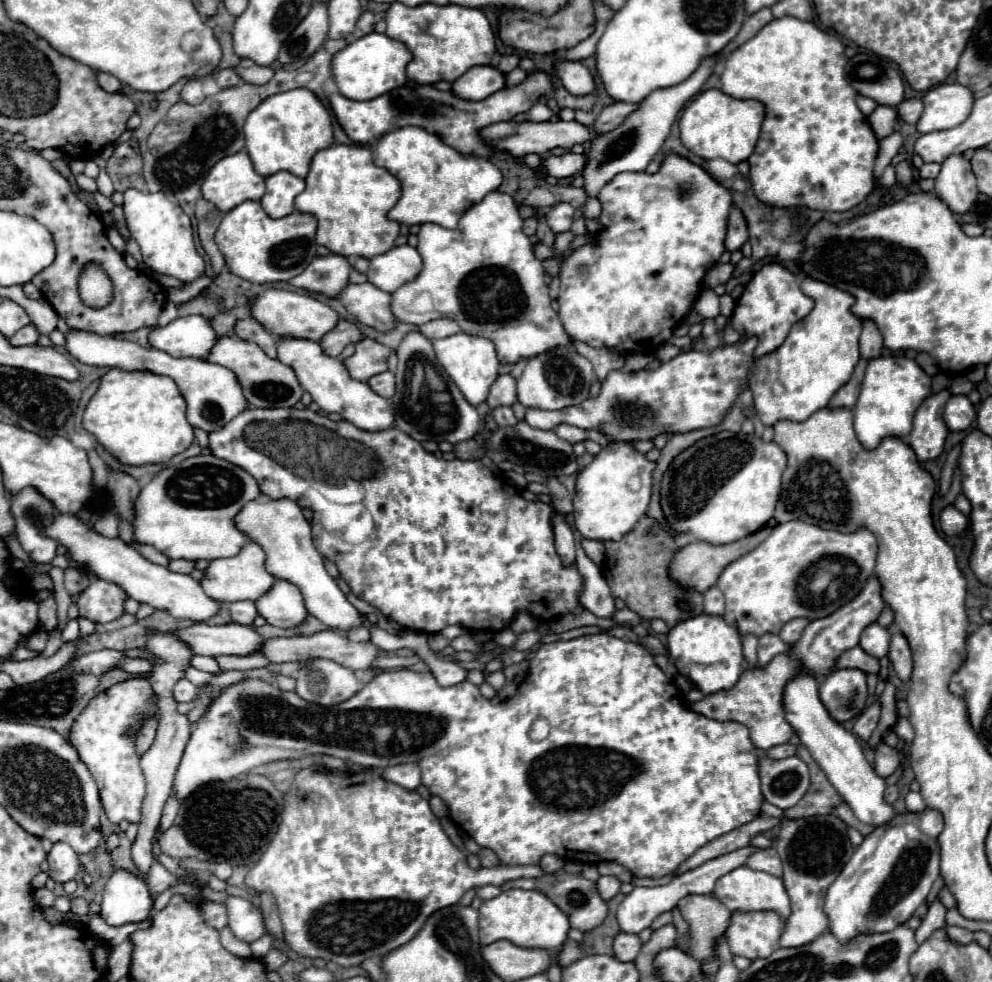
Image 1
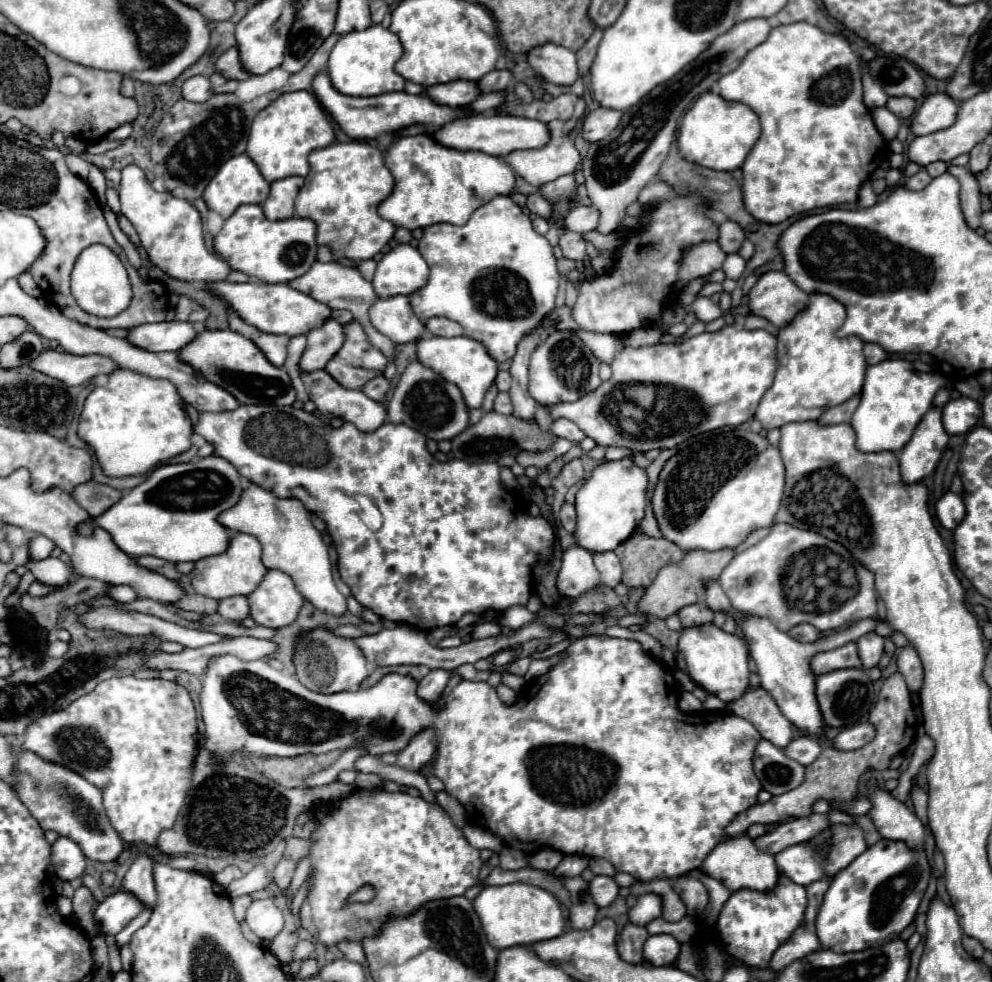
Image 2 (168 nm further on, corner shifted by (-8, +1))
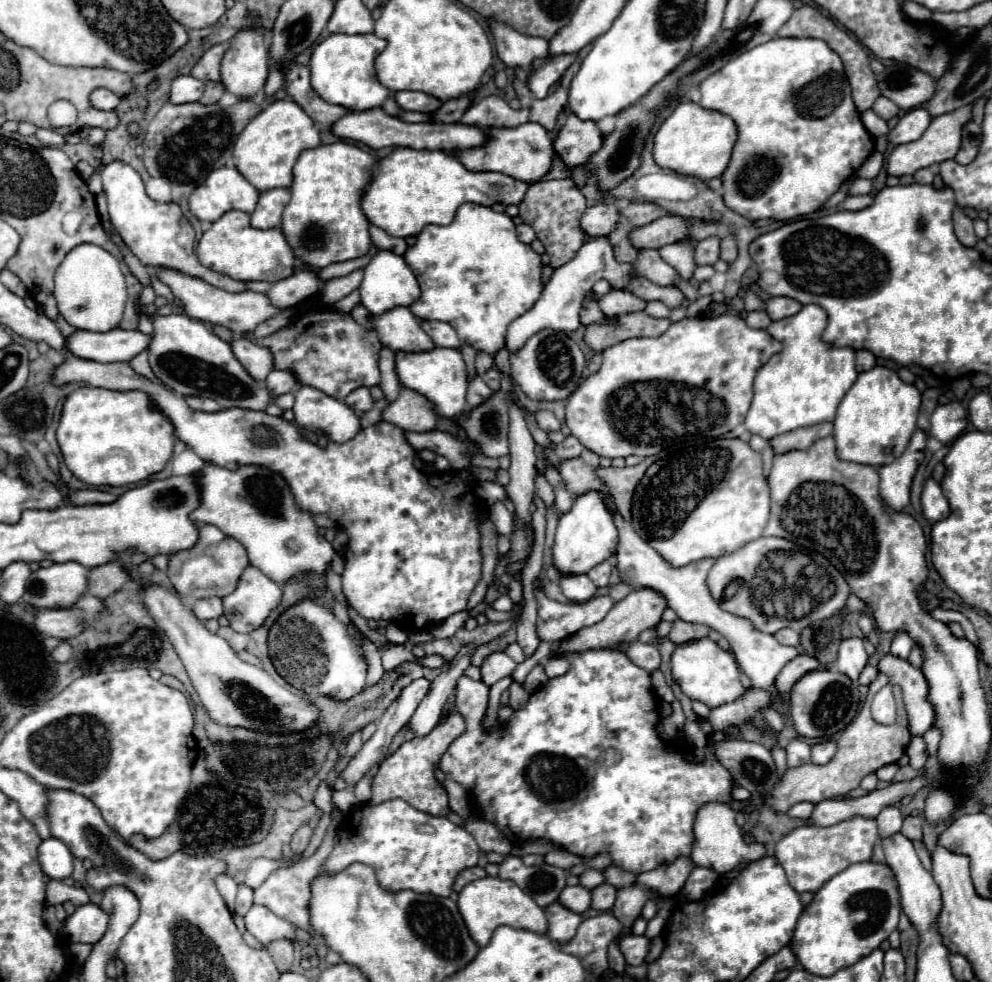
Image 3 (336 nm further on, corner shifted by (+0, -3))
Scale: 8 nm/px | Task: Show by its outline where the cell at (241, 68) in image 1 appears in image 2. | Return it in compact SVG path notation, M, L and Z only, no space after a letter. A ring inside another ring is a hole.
M229 47L223 55L219 55L219 59L215 61L215 71L227 79L237 79L237 81L249 77L247 71L241 67L237 47Z

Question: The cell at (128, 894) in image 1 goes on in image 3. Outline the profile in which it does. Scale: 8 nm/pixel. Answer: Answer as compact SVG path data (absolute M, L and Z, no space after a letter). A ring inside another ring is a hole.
M95 903L77 907L77 911L65 921L65 933L71 941L97 943L109 925L109 913Z

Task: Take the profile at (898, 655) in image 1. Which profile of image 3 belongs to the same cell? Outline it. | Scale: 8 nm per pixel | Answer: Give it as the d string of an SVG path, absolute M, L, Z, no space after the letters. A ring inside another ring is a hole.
M885 655L879 661L879 671L889 677L891 685L901 687L905 709L909 715L911 735L923 735L925 731L929 731L933 727L933 709L925 699L927 687L921 669L895 655Z

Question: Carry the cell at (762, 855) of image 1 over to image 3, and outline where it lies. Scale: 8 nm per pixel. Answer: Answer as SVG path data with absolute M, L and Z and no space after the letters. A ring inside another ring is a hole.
M853 817L831 827L801 825L783 835L783 839L775 845L775 859L785 869L785 875L797 893L803 891L815 893L823 883L827 883L837 873L845 871L849 865L859 861L869 861L875 839L877 839L877 823L875 819L865 819L865 817Z

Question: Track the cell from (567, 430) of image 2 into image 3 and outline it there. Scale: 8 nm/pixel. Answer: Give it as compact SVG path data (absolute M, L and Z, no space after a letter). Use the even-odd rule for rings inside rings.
M539 411L535 415L537 419L537 425L547 431L547 433L553 433L553 431L561 431L561 421L551 413L551 411Z

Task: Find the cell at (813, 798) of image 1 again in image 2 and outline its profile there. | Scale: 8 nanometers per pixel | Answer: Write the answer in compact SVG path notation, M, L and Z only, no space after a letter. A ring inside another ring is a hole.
M893 673L883 681L883 687L879 691L877 703L869 713L869 723L877 727L877 735L871 743L857 751L837 751L833 747L825 747L821 755L805 767L805 783L797 787L797 791L787 791L785 795L771 797L769 803L755 803L747 811L739 813L729 827L725 829L725 837L741 835L747 831L753 823L781 823L793 817L807 817L811 813L811 805L817 799L827 801L853 801L857 799L857 781L859 777L869 769L887 769L891 759L905 753L905 749L913 743L917 733L917 719L911 705L911 693L905 685L905 679L899 673Z

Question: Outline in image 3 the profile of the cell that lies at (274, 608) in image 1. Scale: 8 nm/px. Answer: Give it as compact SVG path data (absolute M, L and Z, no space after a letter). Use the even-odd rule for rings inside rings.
M249 565L243 571L237 589L223 597L225 617L231 621L235 631L251 633L267 621L271 611L281 605L281 599L281 587L257 567Z

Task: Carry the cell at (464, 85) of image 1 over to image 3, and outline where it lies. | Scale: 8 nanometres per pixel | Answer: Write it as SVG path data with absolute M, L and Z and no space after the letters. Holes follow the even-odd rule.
M397 91L395 99L397 99L399 107L405 109L405 111L433 113L443 105L441 99L437 99L433 95L427 95L427 93L421 93L421 91Z

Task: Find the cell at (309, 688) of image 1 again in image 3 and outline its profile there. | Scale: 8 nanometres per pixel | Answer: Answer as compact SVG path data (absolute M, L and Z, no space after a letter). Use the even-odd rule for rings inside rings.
M311 599L297 603L295 607L287 609L277 619L277 623L271 627L271 635L269 635L269 655L271 655L271 661L277 669L277 673L287 683L291 683L295 689L299 689L303 693L329 695L333 699L351 699L353 695L357 695L365 689L367 663L365 663L359 643L347 633L347 629L337 621L337 617L329 609L319 607Z

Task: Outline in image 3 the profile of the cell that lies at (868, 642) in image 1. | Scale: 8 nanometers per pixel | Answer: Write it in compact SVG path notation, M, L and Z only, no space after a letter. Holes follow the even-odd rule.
M849 637L843 639L839 645L839 657L835 661L837 671L849 675L849 679L857 681L859 673L867 665L867 653L865 653L865 643L861 637Z

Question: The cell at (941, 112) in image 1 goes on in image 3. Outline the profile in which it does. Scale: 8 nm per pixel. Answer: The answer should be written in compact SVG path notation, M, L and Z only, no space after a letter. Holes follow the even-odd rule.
M925 107L911 109L911 111L907 111L905 115L901 115L897 127L891 129L887 137L889 137L889 141L895 143L895 145L911 143L911 141L919 139L919 137L925 133L925 129L929 127L931 119L933 119L933 117L929 115L929 111L927 111Z

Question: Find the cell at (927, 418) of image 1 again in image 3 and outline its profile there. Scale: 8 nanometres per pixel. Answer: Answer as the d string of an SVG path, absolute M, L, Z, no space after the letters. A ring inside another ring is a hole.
M917 429L911 435L911 441L901 457L897 457L891 465L883 465L879 469L881 485L879 493L885 499L889 507L895 511L903 511L909 505L909 493L911 493L911 481L917 471L917 467L923 461L923 451L927 447L927 433L923 429Z

